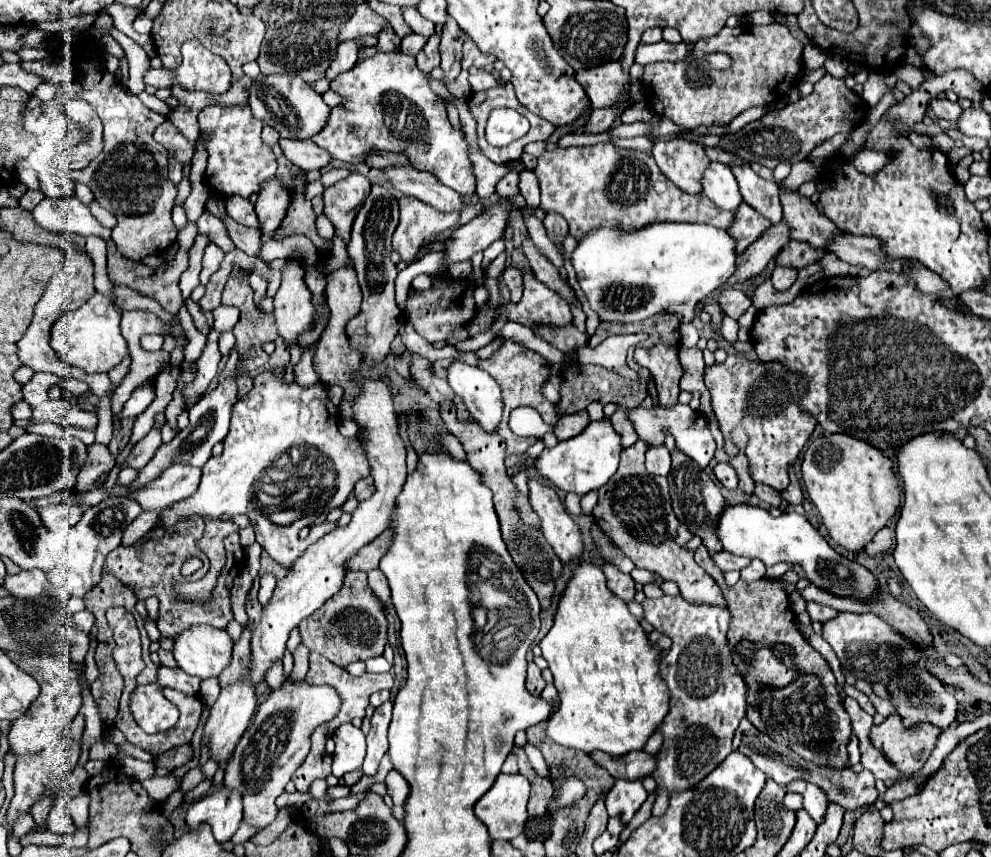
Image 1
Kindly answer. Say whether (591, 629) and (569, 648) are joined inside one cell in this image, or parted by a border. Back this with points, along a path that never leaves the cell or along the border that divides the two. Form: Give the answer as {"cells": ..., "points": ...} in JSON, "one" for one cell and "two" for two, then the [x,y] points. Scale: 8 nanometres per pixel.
{"cells":"one","points":[[574,631]]}

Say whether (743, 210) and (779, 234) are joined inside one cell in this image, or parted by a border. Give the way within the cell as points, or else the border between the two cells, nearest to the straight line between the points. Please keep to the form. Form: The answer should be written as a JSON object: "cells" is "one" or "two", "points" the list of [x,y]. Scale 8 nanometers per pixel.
{"cells":"two","points":[[736,255],[742,254],[752,243],[755,243],[755,240],[758,240],[763,235],[763,232],[767,231],[767,228],[770,228],[772,225]]}

